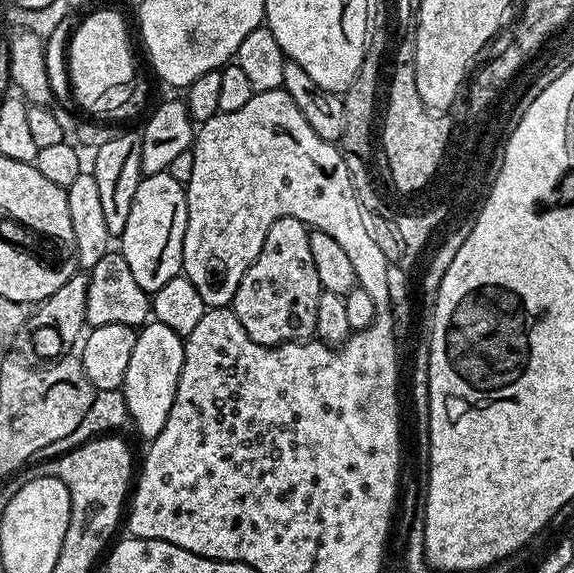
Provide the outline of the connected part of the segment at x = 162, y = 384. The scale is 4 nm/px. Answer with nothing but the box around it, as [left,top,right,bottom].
[123,320,185,440]

